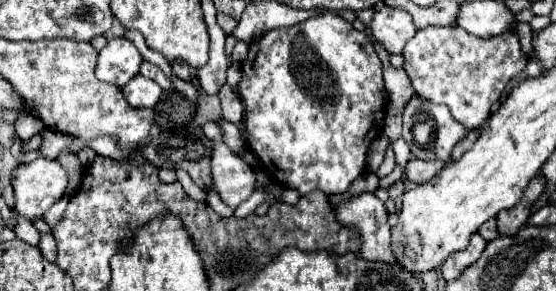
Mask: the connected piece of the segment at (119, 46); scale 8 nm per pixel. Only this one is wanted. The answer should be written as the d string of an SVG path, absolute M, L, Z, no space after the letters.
M116 37L110 39L106 47L98 53L96 77L116 87L124 87L132 77L138 75L140 63L142 57L134 43L126 37Z

